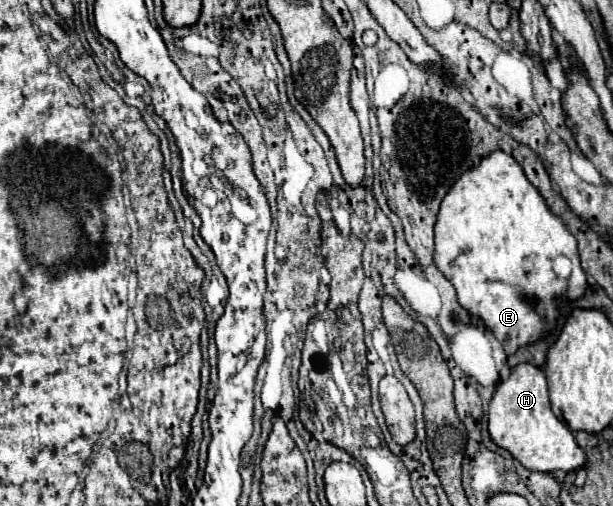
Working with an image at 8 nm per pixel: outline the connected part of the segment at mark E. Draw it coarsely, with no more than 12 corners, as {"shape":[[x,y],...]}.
{"shape":[[500,149],[450,187],[434,263],[508,355],[588,289]]}

